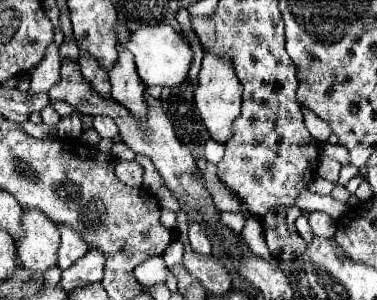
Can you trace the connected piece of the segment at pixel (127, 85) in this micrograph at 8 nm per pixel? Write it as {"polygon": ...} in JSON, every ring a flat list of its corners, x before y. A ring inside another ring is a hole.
{"polygon":[[119,49,119,59,117,59,115,67,109,71,109,79,113,85,111,97,117,103,121,103,125,109,129,109,141,121,141,127,147,129,147,125,143,121,147,115,145,83,139,79,129,51]]}

